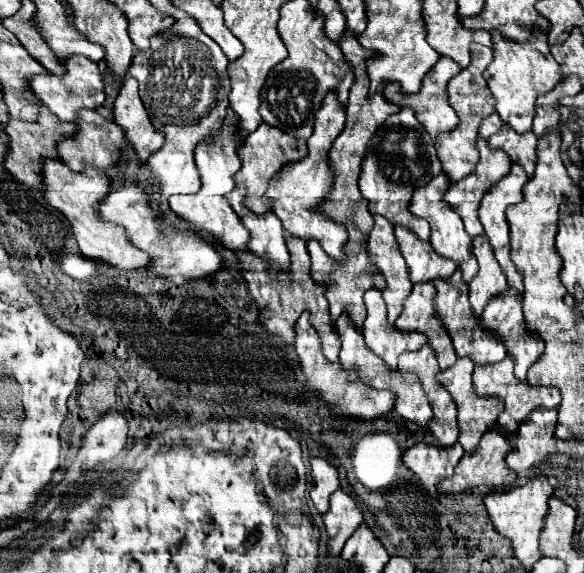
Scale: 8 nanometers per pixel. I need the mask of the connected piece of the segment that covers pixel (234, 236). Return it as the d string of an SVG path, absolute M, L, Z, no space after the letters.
M229 107L227 117L225 117L219 133L205 137L195 149L195 161L197 161L197 169L199 169L201 181L203 181L201 191L193 193L193 195L173 195L173 197L169 197L169 207L179 217L189 221L193 225L193 229L197 229L197 231L205 229L207 233L211 233L215 239L219 239L225 247L229 247L235 253L247 251L247 241L249 241L249 233L247 233L245 225L241 223L237 213L231 209L231 205L225 201L225 195L235 189L233 177L241 169L241 159L237 155L241 141L243 141L243 137L239 135L237 115Z

